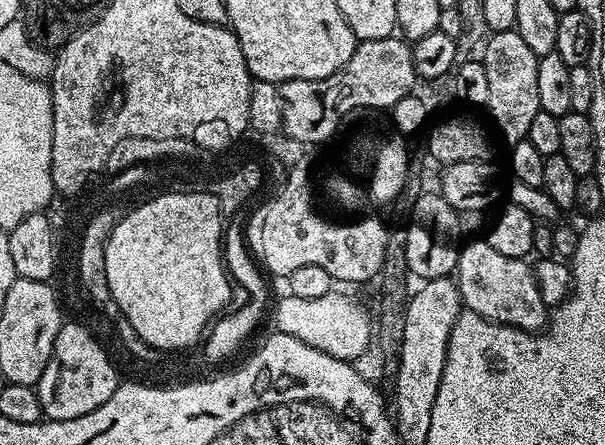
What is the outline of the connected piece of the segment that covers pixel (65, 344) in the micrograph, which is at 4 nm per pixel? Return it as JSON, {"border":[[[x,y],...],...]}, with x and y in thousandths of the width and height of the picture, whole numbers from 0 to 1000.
{"border":[[[109,719],[88,773],[84,807],[78,807],[78,825],[71,825],[71,843],[58,872],[69,930],[79,944],[102,946],[131,942],[131,933],[144,933],[157,924],[157,915],[170,915],[195,863],[193,829],[174,796],[172,780],[137,733]]]}

